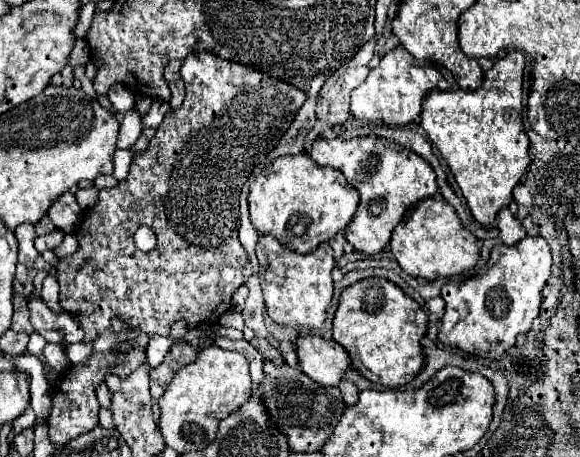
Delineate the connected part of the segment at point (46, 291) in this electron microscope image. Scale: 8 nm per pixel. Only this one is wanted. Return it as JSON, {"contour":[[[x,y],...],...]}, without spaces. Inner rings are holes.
{"contour":[[[46,277],[42,285],[42,301],[54,311],[54,313],[64,313],[58,301],[58,281],[54,277]]]}

